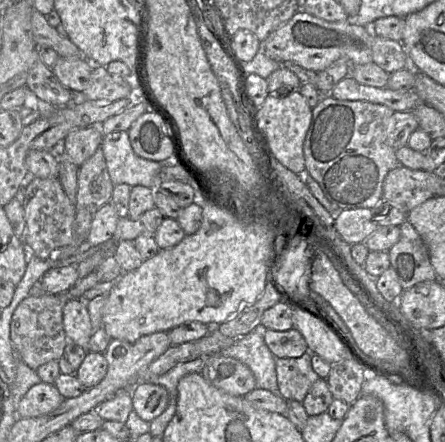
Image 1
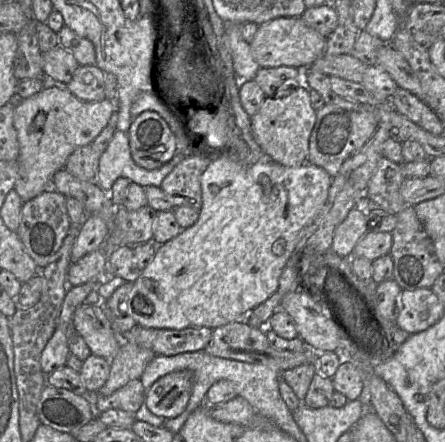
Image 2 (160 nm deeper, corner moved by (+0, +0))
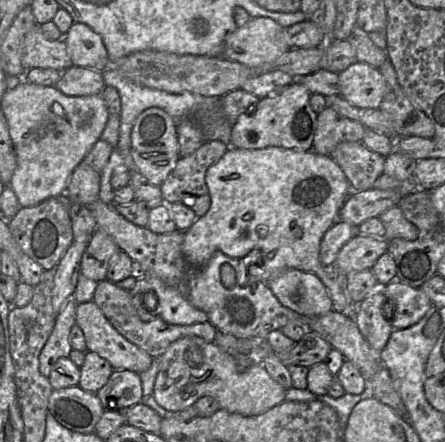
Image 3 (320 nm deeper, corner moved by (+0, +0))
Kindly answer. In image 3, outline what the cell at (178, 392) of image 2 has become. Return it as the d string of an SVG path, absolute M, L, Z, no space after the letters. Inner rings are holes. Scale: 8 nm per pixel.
M181 337L171 343L159 358L160 368L155 379L154 392L152 395L156 402L168 411L178 412L184 410L192 406L201 397L211 396L218 402L221 409L243 416L257 416L285 401L287 390L271 378L267 370L259 361L255 361L255 363L246 369L240 368L232 354L224 351L214 342L206 342L201 337ZM190 348L198 348L202 351L203 362L201 365L192 366L189 364L186 353Z

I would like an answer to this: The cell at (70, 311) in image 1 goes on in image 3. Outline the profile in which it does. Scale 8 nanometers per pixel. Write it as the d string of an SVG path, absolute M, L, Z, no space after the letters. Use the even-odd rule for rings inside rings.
M93 301L77 304L76 325L84 334L87 351L107 360L114 370L140 374L151 366L152 357L122 336Z

